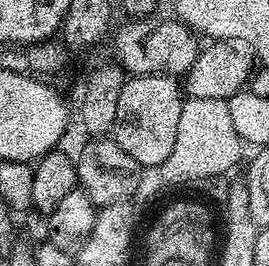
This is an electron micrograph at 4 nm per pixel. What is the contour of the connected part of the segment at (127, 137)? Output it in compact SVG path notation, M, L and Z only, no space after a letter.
M160 73L145 77L129 76L121 87L121 94L118 98L117 119L114 128L114 140L118 143L118 147L122 147L122 151L126 151L126 155L130 155L130 159L134 159L141 167L161 165L174 148L174 139L178 136L178 118L182 115L185 100L181 82L175 77L164 77Z

